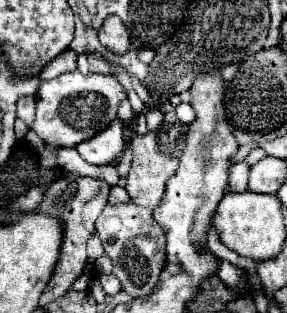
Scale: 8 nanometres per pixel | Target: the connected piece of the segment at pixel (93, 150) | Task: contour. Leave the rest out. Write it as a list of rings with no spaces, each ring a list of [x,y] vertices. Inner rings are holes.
[[[122,120],[112,122],[102,134],[82,142],[76,146],[78,154],[90,164],[110,164],[118,166],[124,158],[128,142],[124,140],[124,124]]]

